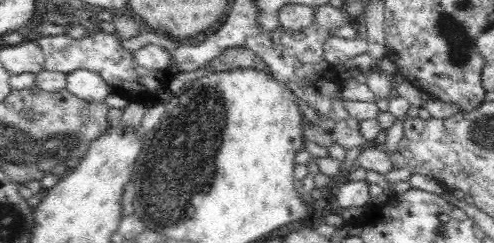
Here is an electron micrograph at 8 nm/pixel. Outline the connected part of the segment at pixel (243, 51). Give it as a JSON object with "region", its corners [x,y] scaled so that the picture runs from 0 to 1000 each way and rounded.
{"region":[[[466,189],[466,198],[453,198],[441,230],[433,230],[417,272],[401,284],[453,292],[470,280],[516,280],[534,296],[543,272],[500,189]]]}

